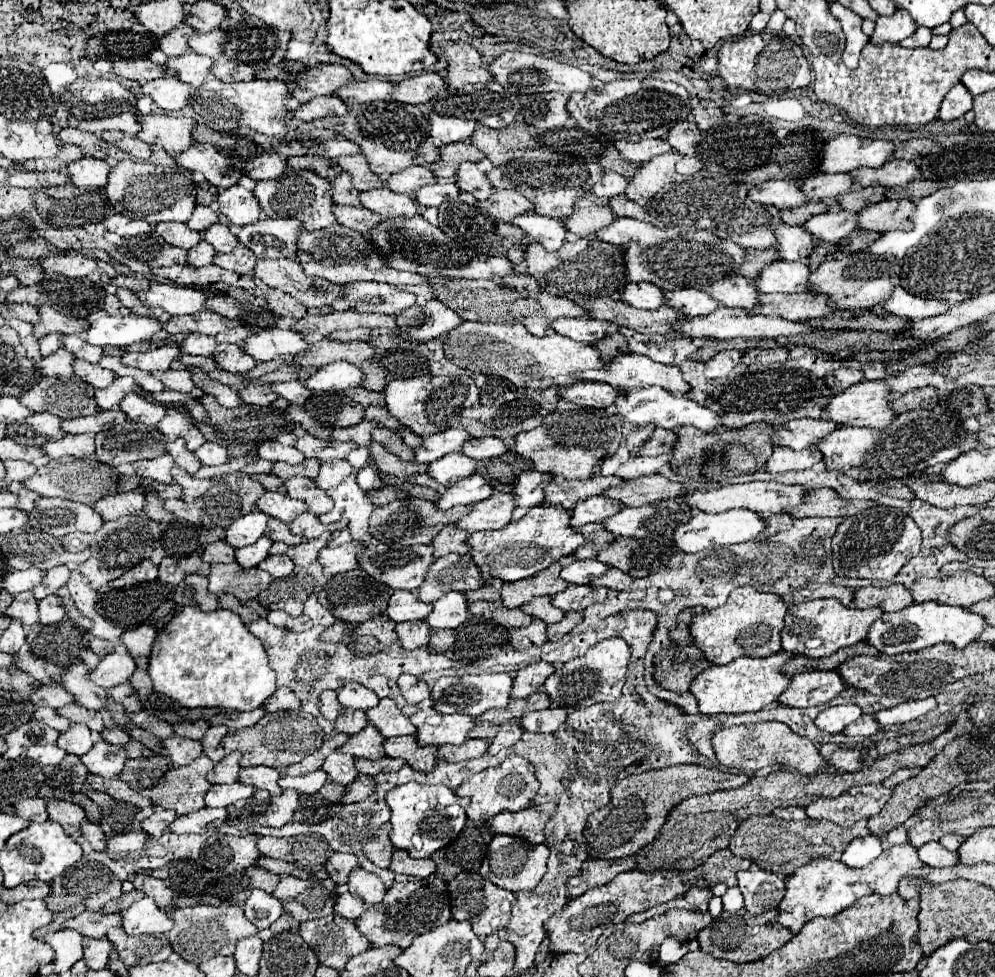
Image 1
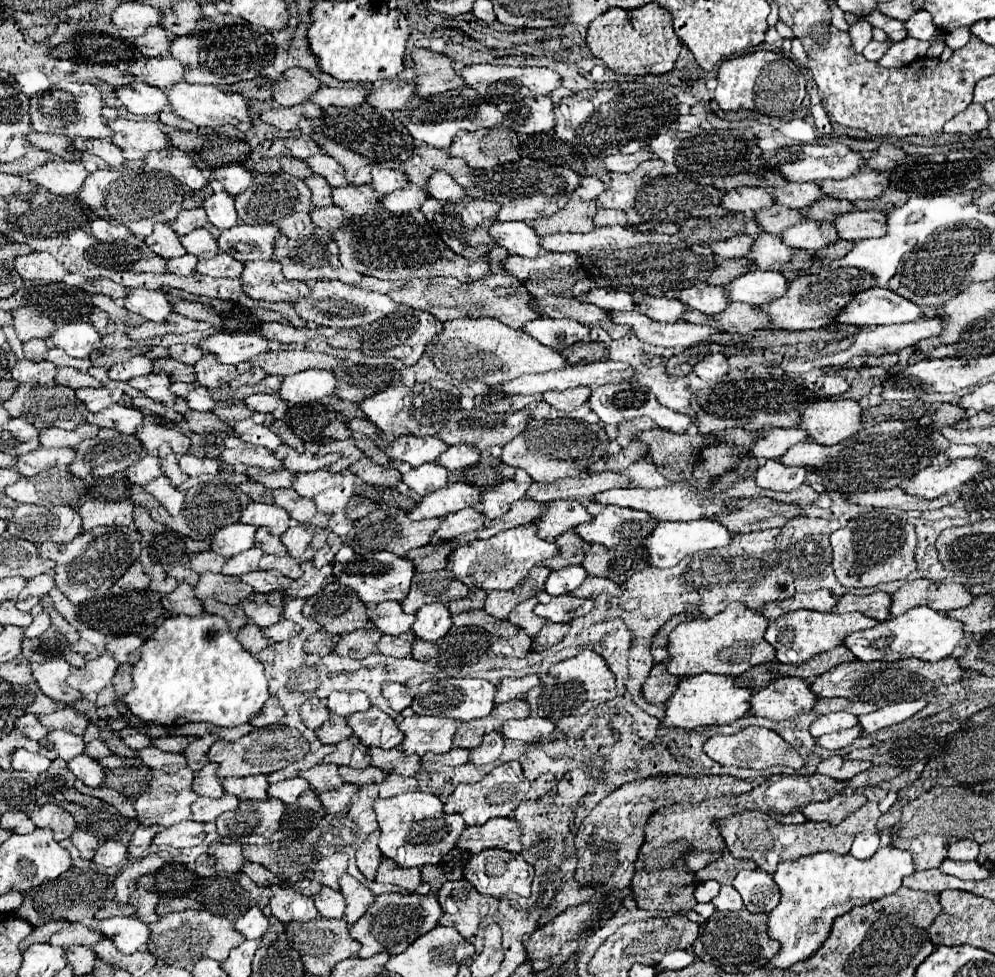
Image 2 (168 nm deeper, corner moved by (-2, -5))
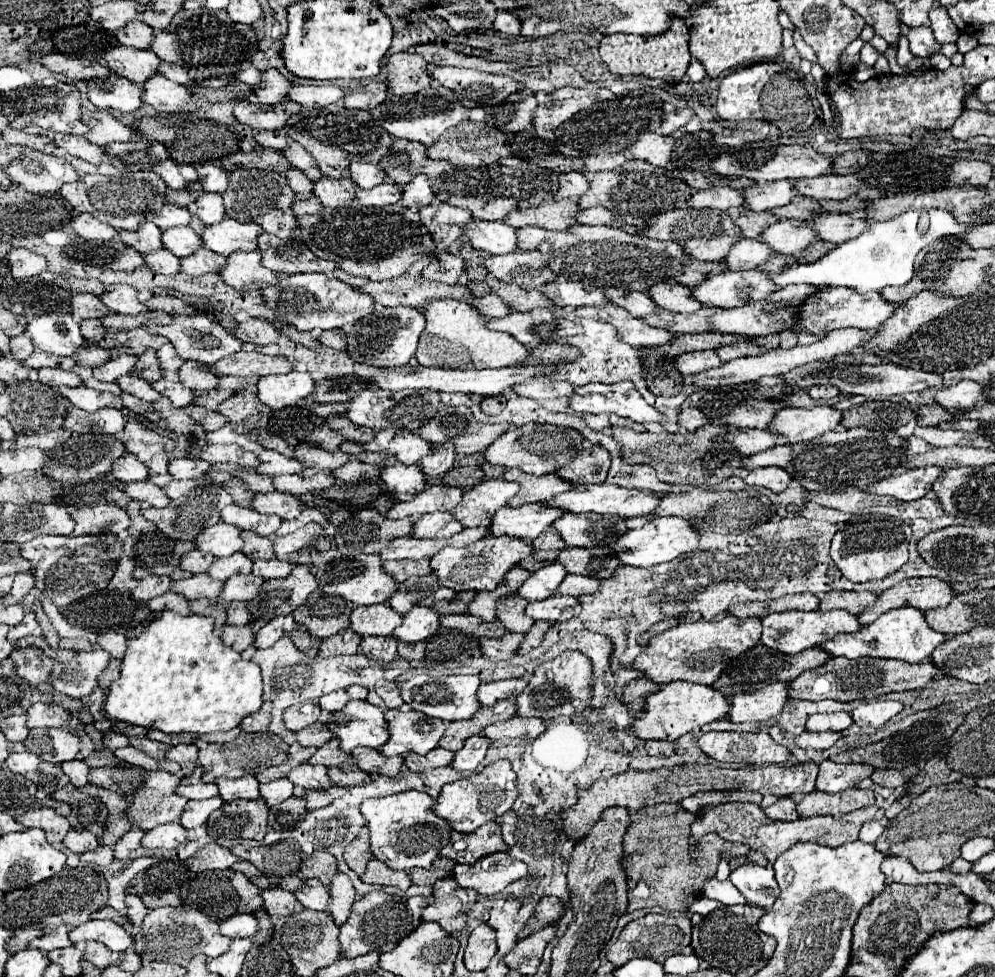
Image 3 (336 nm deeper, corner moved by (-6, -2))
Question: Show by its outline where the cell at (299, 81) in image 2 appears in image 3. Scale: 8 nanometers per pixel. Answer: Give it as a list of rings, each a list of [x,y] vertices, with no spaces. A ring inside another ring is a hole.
[[[270,69],[270,71],[262,71],[260,83],[252,87],[252,93],[256,95],[258,103],[274,105],[286,101],[286,93],[290,87],[292,87],[290,81],[286,81],[276,69]]]

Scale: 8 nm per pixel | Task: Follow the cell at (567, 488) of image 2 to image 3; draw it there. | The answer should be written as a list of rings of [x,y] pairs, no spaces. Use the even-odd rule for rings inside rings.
[[[504,469],[502,475],[506,481],[514,481],[520,485],[520,491],[508,501],[508,507],[522,507],[526,503],[538,503],[548,501],[568,489],[572,489],[572,483],[560,479],[558,475],[526,475],[518,469]]]

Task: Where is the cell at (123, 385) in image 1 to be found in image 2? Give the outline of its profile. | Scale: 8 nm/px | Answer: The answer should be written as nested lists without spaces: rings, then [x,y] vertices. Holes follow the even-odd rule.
[[[106,386],[80,388],[78,390],[78,400],[82,400],[90,412],[100,412],[102,408],[108,408],[114,402],[126,400],[126,394],[122,390],[118,390],[118,388],[112,390],[112,388],[106,388]]]

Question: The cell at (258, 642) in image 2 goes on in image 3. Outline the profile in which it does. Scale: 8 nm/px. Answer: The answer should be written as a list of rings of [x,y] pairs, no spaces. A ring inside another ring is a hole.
[[[236,625],[224,627],[222,643],[228,645],[228,647],[232,647],[234,651],[242,653],[246,647],[250,647],[254,643],[254,631],[248,625],[244,625],[244,627],[236,627]]]

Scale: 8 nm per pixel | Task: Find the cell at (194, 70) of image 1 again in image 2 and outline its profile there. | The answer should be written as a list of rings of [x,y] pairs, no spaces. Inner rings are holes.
[[[168,56],[168,58],[140,58],[136,62],[132,62],[130,72],[150,84],[150,86],[158,86],[158,88],[172,88],[174,84],[184,80],[184,70],[186,66],[180,64],[176,58]]]

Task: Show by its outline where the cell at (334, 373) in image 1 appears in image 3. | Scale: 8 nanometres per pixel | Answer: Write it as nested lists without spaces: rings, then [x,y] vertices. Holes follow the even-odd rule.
[[[290,371],[286,375],[260,377],[256,389],[258,389],[256,395],[260,403],[276,411],[276,409],[296,405],[298,401],[306,399],[314,391],[314,381],[308,373]]]

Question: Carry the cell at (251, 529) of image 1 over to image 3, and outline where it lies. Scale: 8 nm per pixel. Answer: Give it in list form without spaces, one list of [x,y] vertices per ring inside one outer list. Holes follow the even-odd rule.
[[[218,523],[214,527],[202,529],[194,543],[198,551],[210,553],[214,557],[230,557],[244,545],[244,541],[240,539],[240,529],[228,523]]]

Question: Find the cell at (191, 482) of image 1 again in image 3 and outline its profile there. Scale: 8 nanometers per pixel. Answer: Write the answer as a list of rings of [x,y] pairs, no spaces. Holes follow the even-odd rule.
[[[142,481],[142,483],[128,483],[124,487],[124,493],[138,503],[148,503],[150,507],[166,507],[170,505],[170,499],[166,497],[166,493],[162,489],[158,489],[154,483],[150,481]]]

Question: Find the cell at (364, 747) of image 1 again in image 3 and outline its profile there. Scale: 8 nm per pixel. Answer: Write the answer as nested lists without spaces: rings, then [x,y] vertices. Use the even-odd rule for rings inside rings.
[[[338,739],[328,741],[326,745],[318,747],[318,751],[308,759],[310,765],[324,765],[324,767],[340,767],[340,769],[352,769],[354,757],[350,753],[340,751]]]

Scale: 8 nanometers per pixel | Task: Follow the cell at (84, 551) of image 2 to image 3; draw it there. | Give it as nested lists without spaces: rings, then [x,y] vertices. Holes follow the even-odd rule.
[[[42,535],[20,547],[20,555],[32,563],[30,573],[34,575],[34,589],[44,593],[54,605],[64,607],[76,599],[106,589],[114,575],[122,545],[114,535]]]

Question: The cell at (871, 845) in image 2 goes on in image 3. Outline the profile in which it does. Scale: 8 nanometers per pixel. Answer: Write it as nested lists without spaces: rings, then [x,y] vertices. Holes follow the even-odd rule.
[[[876,819],[866,821],[866,825],[862,825],[862,829],[860,829],[860,839],[864,843],[874,843],[882,835],[882,831],[884,831],[884,827],[880,821],[876,821]]]

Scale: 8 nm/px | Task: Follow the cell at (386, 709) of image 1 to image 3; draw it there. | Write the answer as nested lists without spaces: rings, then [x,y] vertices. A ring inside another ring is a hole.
[[[348,701],[342,711],[332,713],[326,727],[340,739],[340,749],[346,753],[358,745],[378,749],[382,741],[388,741],[382,711],[366,701]]]

